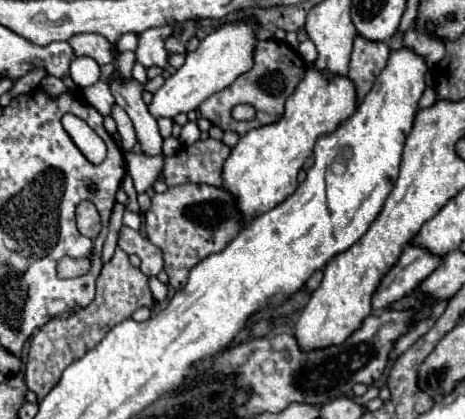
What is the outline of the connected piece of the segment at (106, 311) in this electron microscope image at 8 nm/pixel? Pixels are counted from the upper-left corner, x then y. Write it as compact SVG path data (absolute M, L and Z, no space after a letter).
M117 248L111 262L107 262L103 266L103 270L97 278L95 300L87 308L71 314L65 320L59 320L59 318L49 320L33 336L31 346L29 346L29 360L27 360L27 368L25 368L27 388L33 390L39 400L43 400L47 396L47 392L51 392L51 388L57 384L57 380L61 380L63 370L69 364L73 364L73 360L79 360L81 356L85 356L85 352L89 352L89 348L97 346L97 340L103 340L103 336L105 336L105 332L109 332L109 328L117 326L121 320L131 318L131 314L143 306L145 308L155 306L155 300L149 290L149 280L139 268L131 266L129 256L121 248Z

